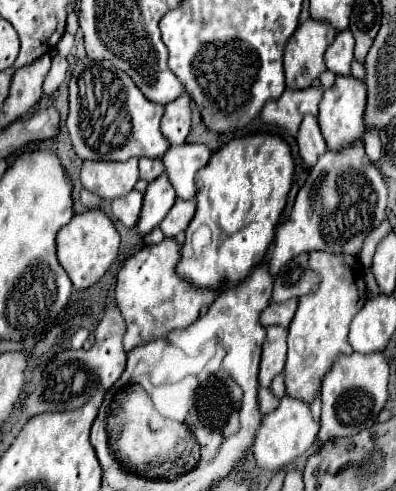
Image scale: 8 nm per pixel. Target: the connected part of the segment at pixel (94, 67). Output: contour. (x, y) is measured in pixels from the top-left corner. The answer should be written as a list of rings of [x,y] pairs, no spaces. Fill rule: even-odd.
[[[83,58],[75,64],[69,80],[67,130],[73,150],[81,160],[127,160],[131,156],[161,158],[169,142],[159,130],[163,106],[153,104],[125,72],[111,62]]]

